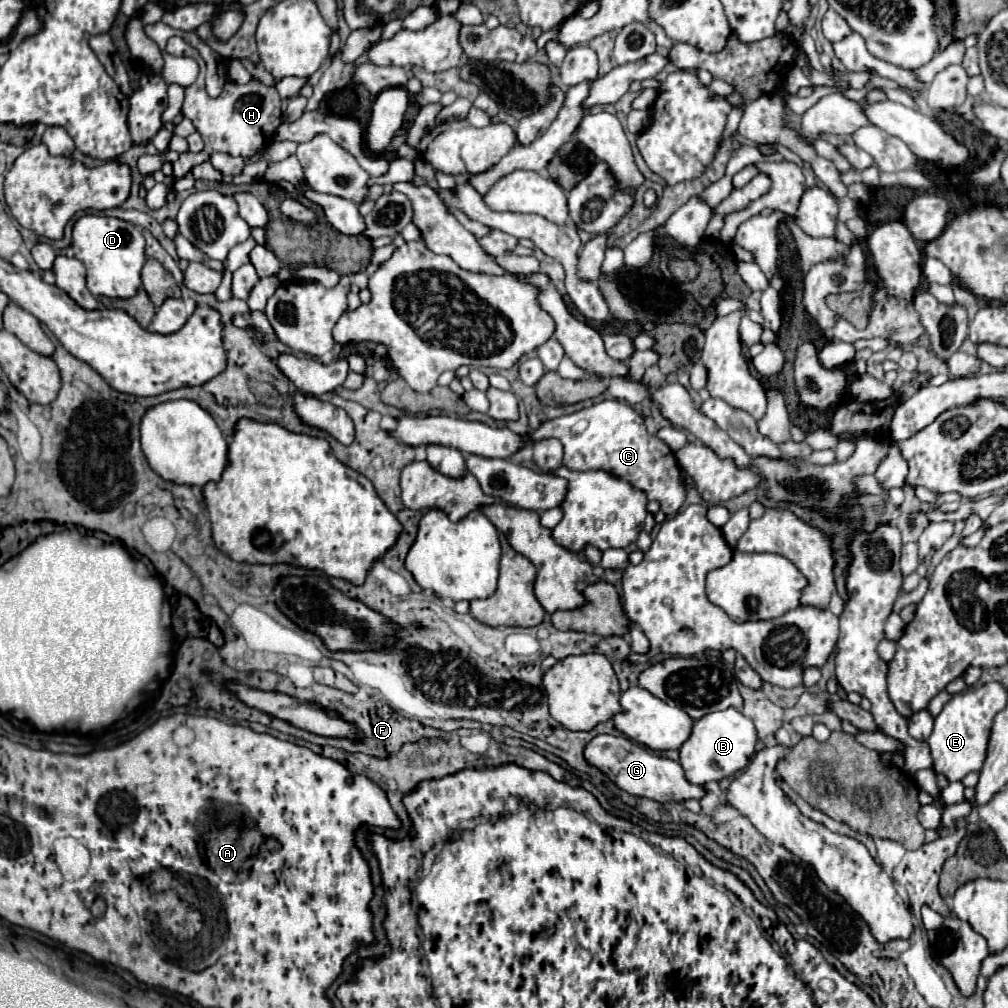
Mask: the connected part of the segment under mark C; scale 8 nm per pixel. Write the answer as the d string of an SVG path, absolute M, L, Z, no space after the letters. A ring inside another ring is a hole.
M604 400L580 412L560 416L536 430L534 440L544 436L558 438L564 444L564 466L570 470L604 470L622 480L628 480L636 488L648 492L648 500L658 500L666 516L676 514L686 502L686 486L680 478L680 468L676 464L674 452L656 436L646 432L642 416L620 400ZM576 422L584 422L584 432L574 434L572 428Z

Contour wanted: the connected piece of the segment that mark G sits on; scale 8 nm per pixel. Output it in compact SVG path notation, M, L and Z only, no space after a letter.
M600 734L596 736L586 748L584 748L586 760L600 768L612 782L616 782L622 790L634 796L644 796L656 802L684 802L690 798L700 800L706 792L702 786L694 786L684 778L684 770L678 762L670 758L662 758L654 754L652 750L634 744L632 740L624 736L610 736L610 734Z

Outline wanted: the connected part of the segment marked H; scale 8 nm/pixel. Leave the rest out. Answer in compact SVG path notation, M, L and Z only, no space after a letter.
M172 36L168 40L166 52L170 52L172 56L190 56L199 64L200 71L196 83L185 89L182 114L194 122L196 130L204 138L204 146L208 152L226 152L230 156L250 158L272 142L276 128L282 122L280 96L276 88L264 86L258 80L250 80L248 84L228 82L218 98L210 98L204 89L205 62L198 56L198 52L180 36Z

